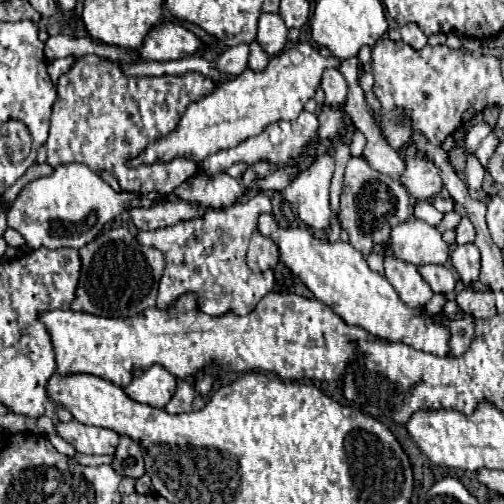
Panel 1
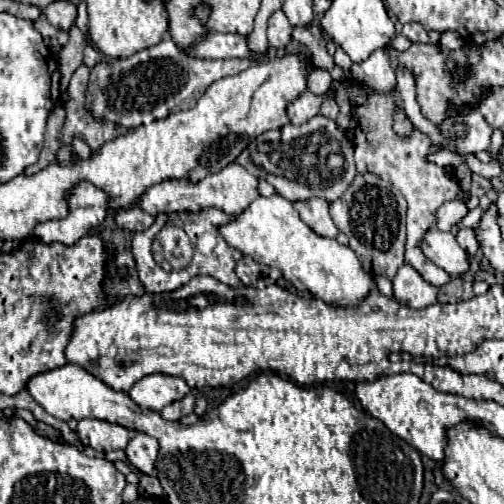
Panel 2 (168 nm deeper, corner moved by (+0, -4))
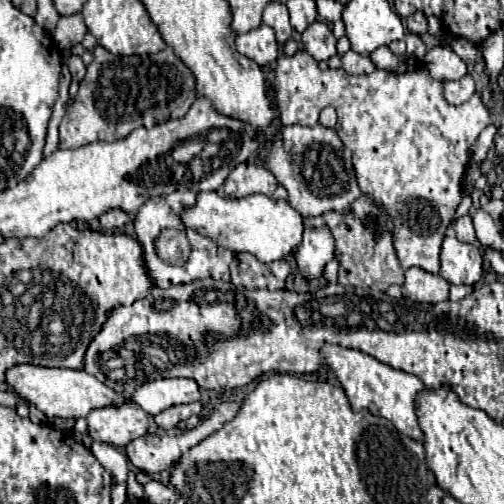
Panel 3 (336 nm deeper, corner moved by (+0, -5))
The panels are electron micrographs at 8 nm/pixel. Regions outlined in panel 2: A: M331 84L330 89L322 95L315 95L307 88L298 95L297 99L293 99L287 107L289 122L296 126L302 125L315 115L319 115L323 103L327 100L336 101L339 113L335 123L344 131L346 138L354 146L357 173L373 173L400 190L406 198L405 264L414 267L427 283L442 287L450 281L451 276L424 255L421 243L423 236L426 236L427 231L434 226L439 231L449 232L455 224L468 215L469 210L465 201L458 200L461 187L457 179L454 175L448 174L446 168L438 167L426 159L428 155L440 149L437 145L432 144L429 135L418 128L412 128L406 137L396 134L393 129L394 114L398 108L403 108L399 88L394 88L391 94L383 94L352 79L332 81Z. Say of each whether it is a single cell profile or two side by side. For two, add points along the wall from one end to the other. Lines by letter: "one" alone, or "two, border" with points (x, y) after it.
A: two, border (457, 200), (446, 200), (436, 210), (435, 225)

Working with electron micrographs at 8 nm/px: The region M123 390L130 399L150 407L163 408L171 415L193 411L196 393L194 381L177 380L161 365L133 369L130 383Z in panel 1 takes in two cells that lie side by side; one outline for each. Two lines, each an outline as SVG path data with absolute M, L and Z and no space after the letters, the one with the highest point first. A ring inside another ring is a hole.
M153 365L149 369L133 369L130 383L123 390L130 399L138 403L164 408L170 402L176 387L177 377L161 365Z
M190 379L177 380L175 393L172 394L170 402L163 409L171 415L190 413L193 411L193 400L195 398L195 384Z

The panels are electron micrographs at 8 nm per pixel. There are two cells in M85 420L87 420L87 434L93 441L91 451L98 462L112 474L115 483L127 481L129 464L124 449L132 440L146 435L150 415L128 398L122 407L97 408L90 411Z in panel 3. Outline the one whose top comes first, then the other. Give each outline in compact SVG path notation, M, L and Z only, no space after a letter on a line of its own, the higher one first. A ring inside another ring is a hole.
M130 398L122 407L97 408L85 417L87 434L93 443L109 444L124 450L129 442L145 436L150 415Z
M96 442L92 444L91 451L98 462L112 474L115 483L127 481L129 464L124 450L116 449L114 446L109 446L109 444Z

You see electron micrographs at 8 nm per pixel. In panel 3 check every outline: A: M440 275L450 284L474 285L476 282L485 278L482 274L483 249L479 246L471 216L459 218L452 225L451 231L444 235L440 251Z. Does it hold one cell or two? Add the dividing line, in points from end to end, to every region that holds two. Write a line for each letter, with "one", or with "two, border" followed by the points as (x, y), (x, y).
A: two, border (451, 230), (460, 240), (478, 245)

